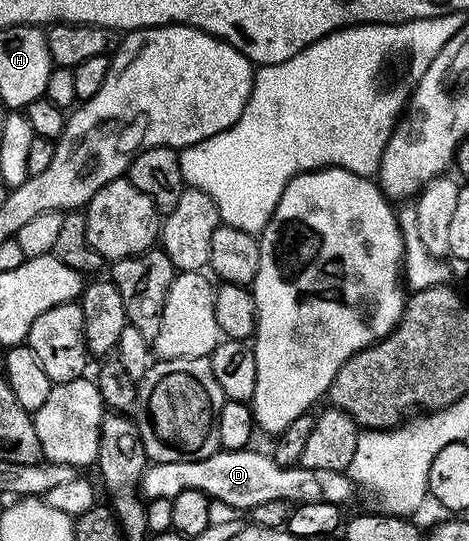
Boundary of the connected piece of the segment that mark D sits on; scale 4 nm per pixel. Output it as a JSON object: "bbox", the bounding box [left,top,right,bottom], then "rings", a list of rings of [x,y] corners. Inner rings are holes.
{"bbox":[141,450,356,511],"rings":[[[223,450],[204,460],[177,461],[160,464],[155,462],[142,475],[141,494],[148,499],[169,499],[184,490],[200,490],[207,497],[221,501],[236,509],[249,511],[261,503],[284,500],[288,503],[330,502],[341,506],[351,499],[356,486],[343,470],[300,466],[283,466],[275,463],[273,456],[245,450]]]}

